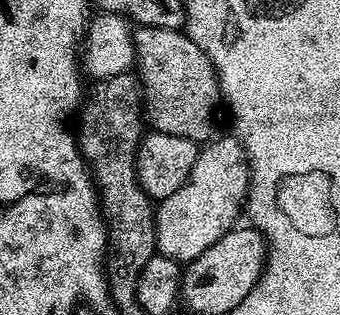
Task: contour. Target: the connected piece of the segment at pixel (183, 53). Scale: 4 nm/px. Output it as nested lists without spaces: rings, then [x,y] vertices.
[[[140,26],[135,36],[135,67],[143,88],[145,123],[151,131],[189,137],[203,145],[216,134],[215,110],[220,110],[219,76],[209,57],[182,30]]]

